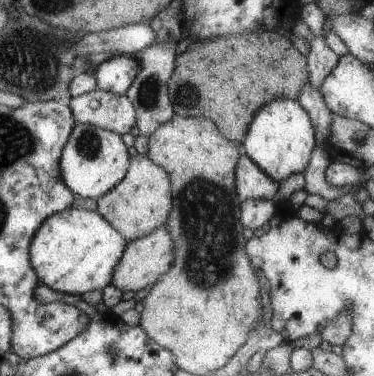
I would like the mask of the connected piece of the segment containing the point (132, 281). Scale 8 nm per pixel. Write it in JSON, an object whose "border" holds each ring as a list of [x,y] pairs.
{"border":[[[166,225],[157,228],[151,234],[128,242],[128,246],[124,251],[123,257],[120,259],[119,265],[115,268],[115,273],[111,282],[119,291],[135,291],[144,288],[153,287],[163,274],[166,274],[172,266],[175,259],[175,246],[173,238],[169,233]]]}

